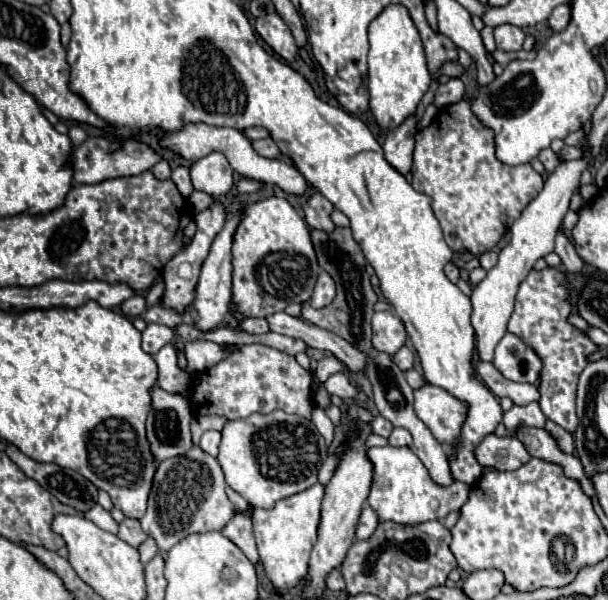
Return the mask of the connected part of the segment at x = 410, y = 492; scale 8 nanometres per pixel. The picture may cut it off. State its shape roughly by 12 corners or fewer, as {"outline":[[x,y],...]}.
{"outline":[[403,446],[369,448],[369,506],[403,526],[443,520],[469,486],[435,484]]}

